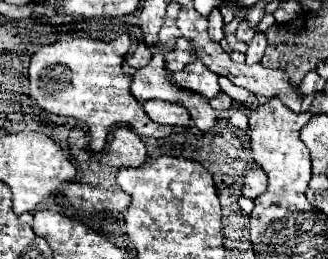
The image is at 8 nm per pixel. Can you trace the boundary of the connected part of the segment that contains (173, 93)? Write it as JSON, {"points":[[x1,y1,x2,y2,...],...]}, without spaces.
{"points":[[157,52,152,56,150,63,143,68,137,70,137,74,133,76,131,82,131,92,139,102,147,102,147,100,165,100,165,102,177,102,177,96,181,96,181,92,189,92,177,84,173,84,173,80,167,76,169,70,165,68,165,60,161,58,161,52]]}

